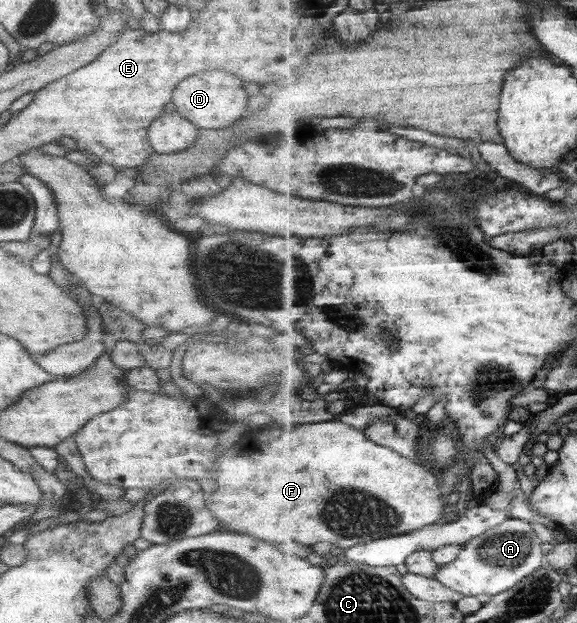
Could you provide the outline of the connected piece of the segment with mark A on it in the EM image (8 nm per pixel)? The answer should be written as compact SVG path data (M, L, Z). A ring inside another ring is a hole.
M509 517L495 529L491 528L469 543L463 545L463 551L456 561L448 567L441 566L436 579L441 584L463 593L465 597L477 595L497 596L499 593L513 589L524 578L529 578L541 569L545 555L541 551L541 539L533 531L531 522ZM479 553L481 553L481 573L479 573Z

